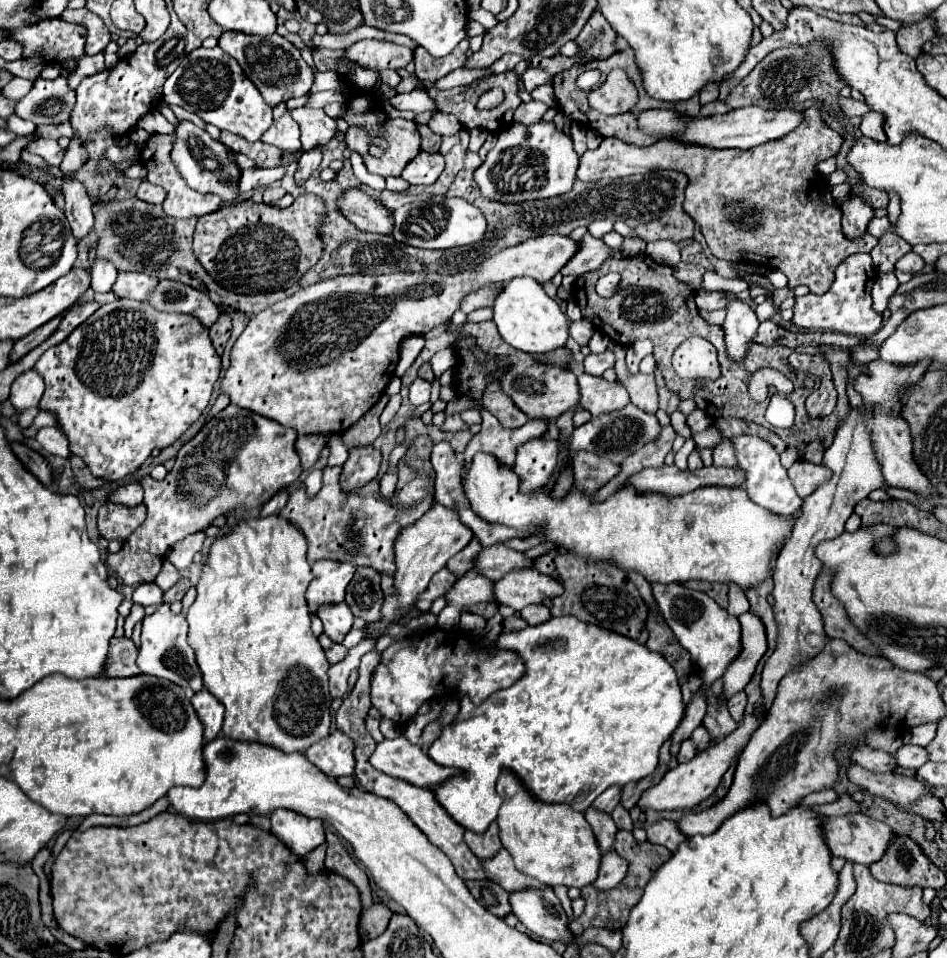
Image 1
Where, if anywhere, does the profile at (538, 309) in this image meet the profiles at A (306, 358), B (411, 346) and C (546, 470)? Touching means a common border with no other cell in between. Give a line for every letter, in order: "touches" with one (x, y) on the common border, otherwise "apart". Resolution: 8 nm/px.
A: touches (526, 277)
B: apart
C: apart

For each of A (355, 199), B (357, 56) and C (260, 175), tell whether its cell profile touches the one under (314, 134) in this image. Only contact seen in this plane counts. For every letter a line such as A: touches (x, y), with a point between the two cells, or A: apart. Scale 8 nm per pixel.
A: apart
B: apart
C: apart

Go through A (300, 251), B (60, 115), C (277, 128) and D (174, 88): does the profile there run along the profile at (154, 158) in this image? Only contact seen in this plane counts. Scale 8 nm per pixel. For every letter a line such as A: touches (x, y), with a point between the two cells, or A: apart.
A: touches (210, 212)
B: apart
C: apart
D: apart

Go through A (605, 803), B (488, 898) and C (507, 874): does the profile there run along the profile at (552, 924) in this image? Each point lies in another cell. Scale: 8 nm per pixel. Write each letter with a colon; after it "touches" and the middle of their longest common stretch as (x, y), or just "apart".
A: apart
B: touches (509, 902)
C: touches (526, 888)

